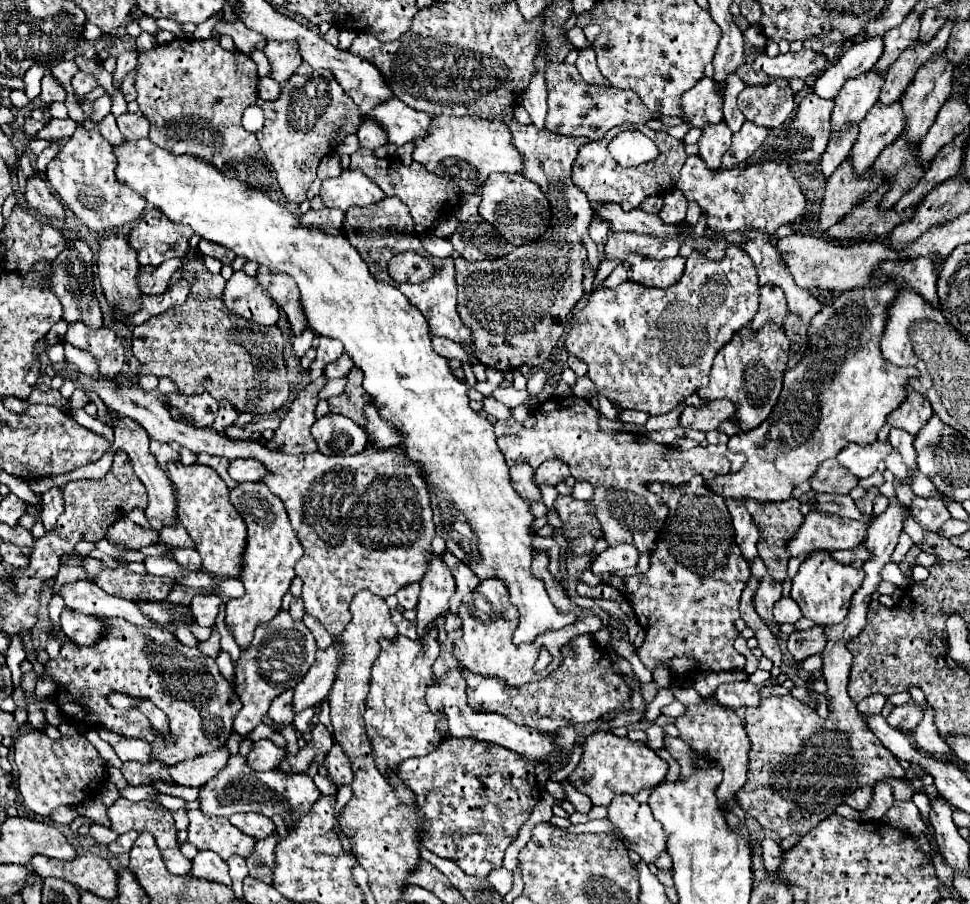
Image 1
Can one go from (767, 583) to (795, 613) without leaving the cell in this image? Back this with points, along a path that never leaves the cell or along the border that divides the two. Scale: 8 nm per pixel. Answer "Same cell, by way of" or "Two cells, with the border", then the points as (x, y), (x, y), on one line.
Two cells, with the border (776, 623), (775, 617), (773, 616), (774, 605), (783, 596)

